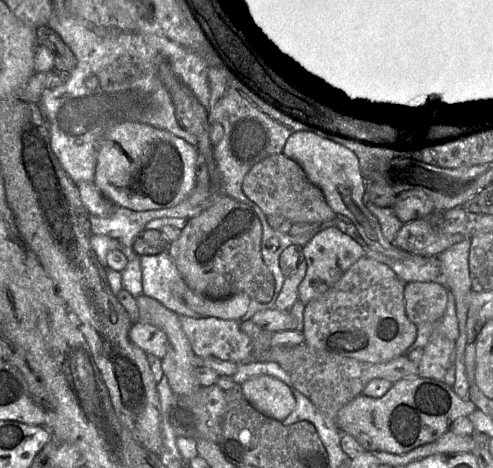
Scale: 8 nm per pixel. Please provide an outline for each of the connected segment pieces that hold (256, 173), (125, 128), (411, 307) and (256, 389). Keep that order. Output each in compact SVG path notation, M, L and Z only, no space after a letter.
M283 153L271 155L255 164L244 177L242 189L266 215L280 215L292 223L321 223L337 217L322 190L309 180L301 165Z
M126 121L109 128L96 149L94 184L117 207L147 211L174 207L197 186L199 152L185 140L145 123Z
M436 282L406 283L406 313L416 325L439 322L448 303L447 288Z
M269 375L253 376L241 384L246 400L267 417L283 421L296 406L288 385Z

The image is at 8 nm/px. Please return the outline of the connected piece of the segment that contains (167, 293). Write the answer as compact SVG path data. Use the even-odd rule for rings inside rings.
M168 249L157 255L140 256L143 294L159 301L178 316L197 317L180 298L172 294L172 284L183 280Z

